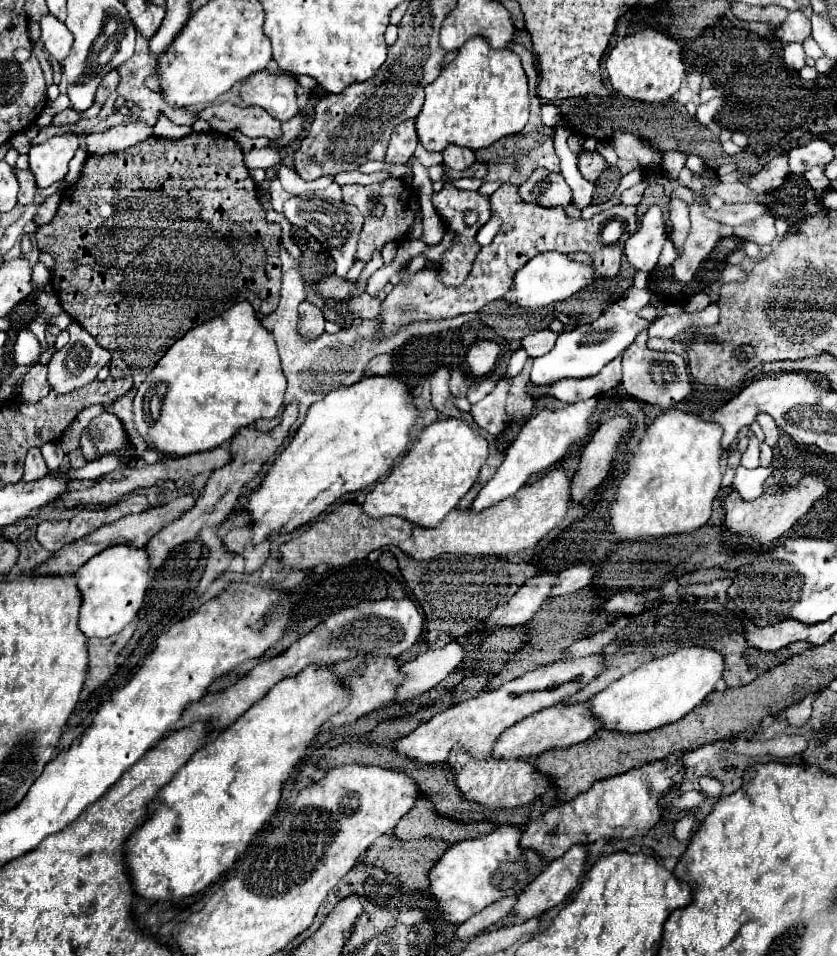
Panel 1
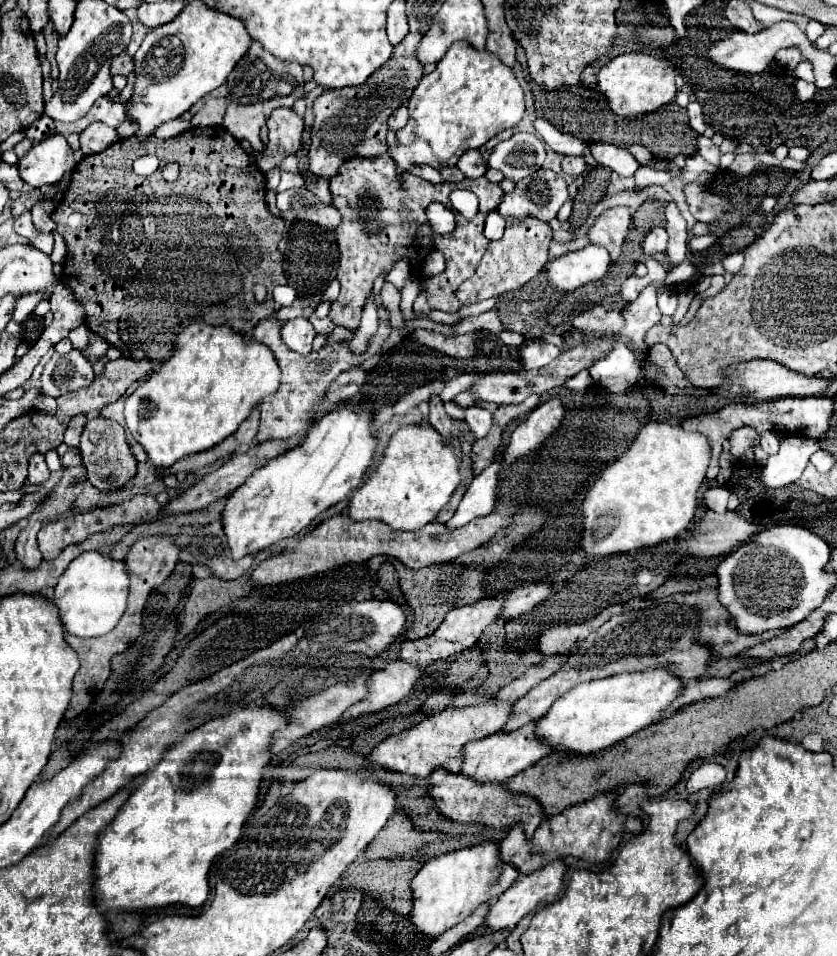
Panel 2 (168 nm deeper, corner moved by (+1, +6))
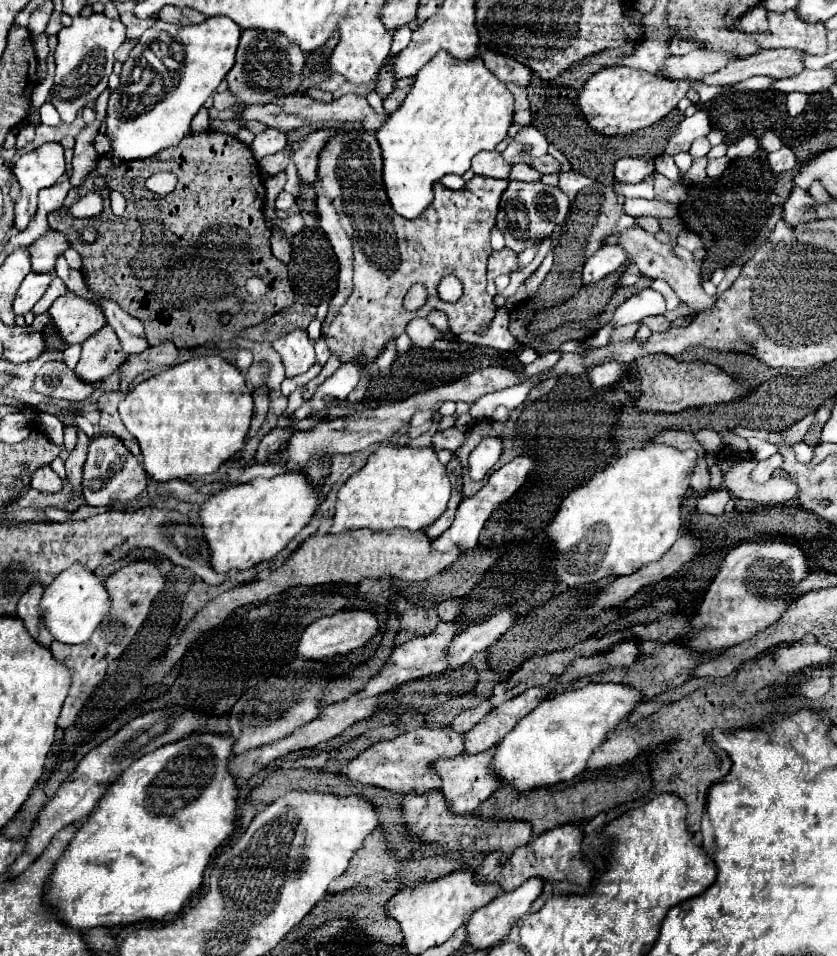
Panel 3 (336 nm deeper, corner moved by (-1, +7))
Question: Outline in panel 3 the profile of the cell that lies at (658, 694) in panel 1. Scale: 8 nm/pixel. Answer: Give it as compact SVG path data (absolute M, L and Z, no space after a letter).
M590 682L584 688L544 700L544 704L524 716L498 744L492 768L502 778L502 784L512 784L520 792L572 780L586 768L588 758L608 734L614 732L622 720L628 720L642 700L644 696L636 692L636 688L614 682Z

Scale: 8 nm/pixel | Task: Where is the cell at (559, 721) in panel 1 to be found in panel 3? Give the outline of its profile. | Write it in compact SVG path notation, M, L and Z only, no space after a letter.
M492 746L490 750L480 752L480 754L458 754L454 758L436 760L436 770L442 776L442 788L440 790L448 798L448 804L450 804L450 808L454 812L464 814L464 812L476 810L494 790L498 790L502 786L500 784L500 776L490 766L492 758L496 754L496 748L498 746Z

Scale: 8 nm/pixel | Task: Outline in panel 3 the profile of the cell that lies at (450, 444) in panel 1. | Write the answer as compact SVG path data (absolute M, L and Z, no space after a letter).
M380 444L376 452L370 454L366 466L350 476L350 480L340 488L332 534L342 530L370 528L370 530L390 530L390 528L428 528L444 510L450 500L452 484L448 480L446 466L436 456L432 446L410 448L396 444Z

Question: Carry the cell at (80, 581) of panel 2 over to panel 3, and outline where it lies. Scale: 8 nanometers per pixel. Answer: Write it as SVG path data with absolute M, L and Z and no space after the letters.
M74 562L68 570L56 576L56 580L46 588L40 600L42 616L46 620L48 630L52 632L54 640L60 640L64 644L86 642L94 634L94 630L102 624L102 620L108 616L110 606L112 602L110 602L104 582L80 562Z

